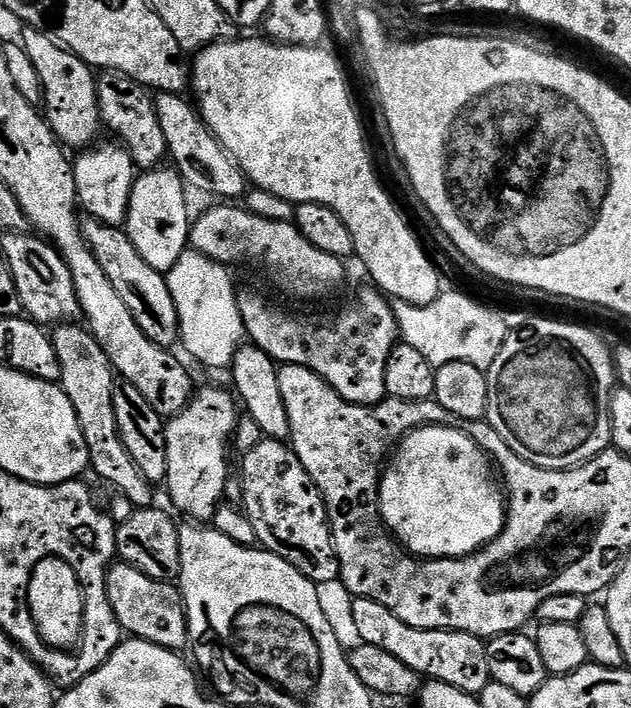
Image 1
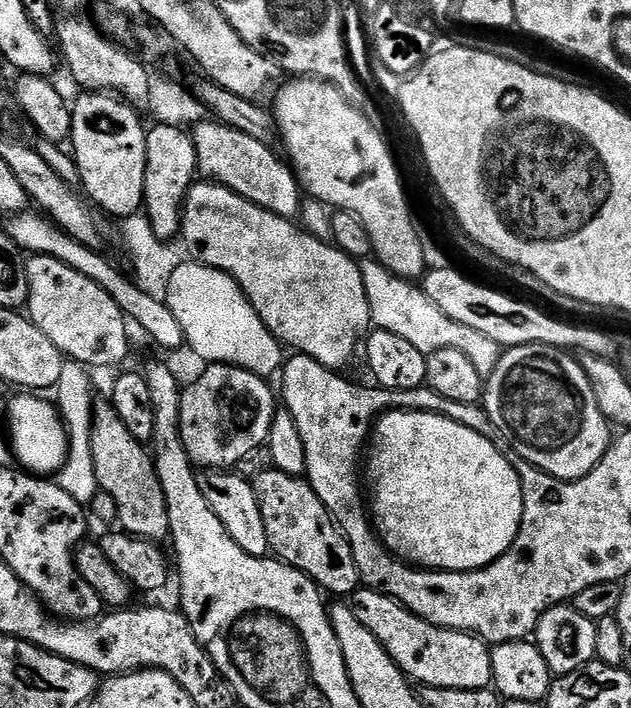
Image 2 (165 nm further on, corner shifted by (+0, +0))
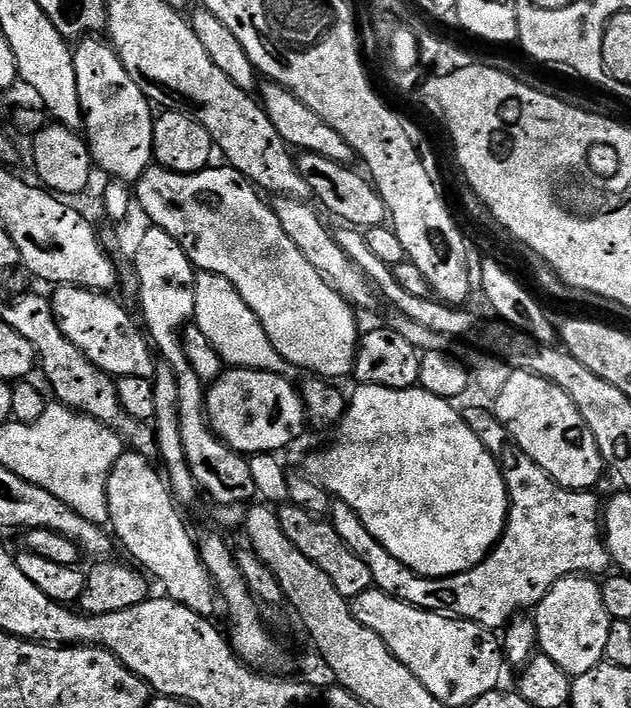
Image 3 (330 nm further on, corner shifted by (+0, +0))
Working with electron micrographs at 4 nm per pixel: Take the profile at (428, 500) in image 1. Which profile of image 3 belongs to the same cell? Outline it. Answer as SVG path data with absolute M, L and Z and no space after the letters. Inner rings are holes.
M360 384L357 389L357 392L347 401L344 419L335 429L335 432L337 431L336 441L329 448L322 449L321 452L310 453L308 461L302 465L303 471L314 483L327 488L336 500L346 502L346 506L350 506L350 510L354 510L354 514L358 514L358 518L362 518L366 530L370 530L370 534L374 534L374 538L378 538L378 542L382 542L382 546L386 546L386 550L390 554L394 554L394 558L398 558L398 562L410 566L410 570L414 570L418 575L453 576L478 566L500 541L500 535L504 533L504 524L508 521L508 491L504 485L500 468L486 450L486 446L482 446L482 442L478 442L474 430L470 430L467 420L464 419L458 408L456 412L455 403L430 394L423 386L383 388L382 386Z

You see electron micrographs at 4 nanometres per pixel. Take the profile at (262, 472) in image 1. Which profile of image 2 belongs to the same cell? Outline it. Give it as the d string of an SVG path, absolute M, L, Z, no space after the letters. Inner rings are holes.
M277 468L261 471L258 476L255 477L254 487L258 510L262 510L262 522L266 525L269 549L291 568L305 572L325 593L333 592L336 598L351 597L361 587L358 566L346 538L326 506L322 506L322 498L314 494L307 479L282 474Z

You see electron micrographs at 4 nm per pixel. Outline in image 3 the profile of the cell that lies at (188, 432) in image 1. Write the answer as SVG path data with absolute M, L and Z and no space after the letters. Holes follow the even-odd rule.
M233 368L221 372L217 380L211 381L210 387L207 389L206 395L208 398L208 420L212 423L212 429L215 430L220 439L225 440L232 449L236 452L245 454L255 453L275 453L280 454L283 448L288 448L300 435L304 432L304 424L306 425L306 413L304 411L304 398L299 387L292 385L293 381L287 376L279 376L273 372L259 372L253 368Z

